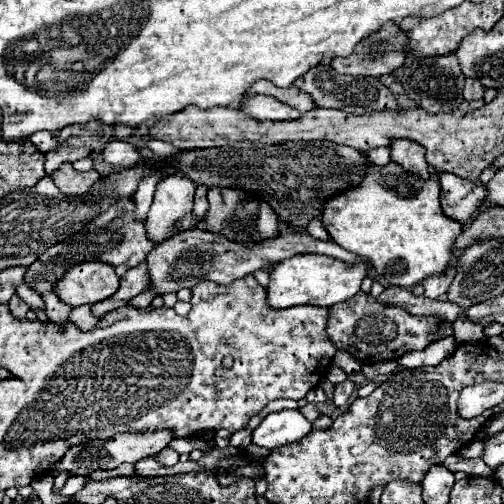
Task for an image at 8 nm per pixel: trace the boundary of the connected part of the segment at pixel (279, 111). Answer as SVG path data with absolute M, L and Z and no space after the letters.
M254 96L252 100L244 102L240 110L248 112L256 120L298 120L302 116L298 110L288 108L270 96Z

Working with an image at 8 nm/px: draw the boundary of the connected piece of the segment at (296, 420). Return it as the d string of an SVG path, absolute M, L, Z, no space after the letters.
M280 410L268 414L262 424L254 430L252 442L268 450L292 444L312 432L312 422L308 422L300 410Z

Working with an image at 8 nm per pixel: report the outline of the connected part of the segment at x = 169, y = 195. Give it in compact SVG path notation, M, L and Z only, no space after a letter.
M170 174L160 180L146 218L146 230L152 240L162 242L168 236L174 236L176 222L192 212L194 192L196 184L184 174Z

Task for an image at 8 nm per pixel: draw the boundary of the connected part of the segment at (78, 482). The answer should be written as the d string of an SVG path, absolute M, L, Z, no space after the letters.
M70 476L70 478L66 480L66 484L64 484L64 488L60 490L60 494L62 494L62 496L74 496L74 492L80 490L86 482L88 482L88 480L82 478L82 476Z

